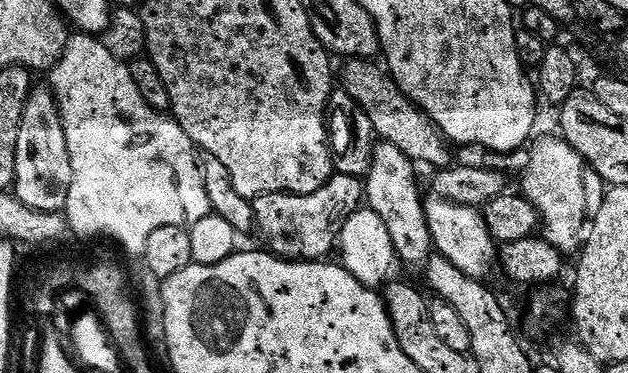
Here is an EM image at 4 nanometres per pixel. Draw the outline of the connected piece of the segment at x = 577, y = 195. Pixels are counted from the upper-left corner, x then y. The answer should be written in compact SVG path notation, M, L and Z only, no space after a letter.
M557 134L554 135L533 140L529 148L528 165L520 175L520 180L522 179L520 191L538 210L541 238L562 252L563 256L570 257L574 250L575 254L583 246L582 226L588 223L588 212L592 207L591 196L586 193L588 168L582 162L580 153L572 149L572 145L568 145L566 140Z

